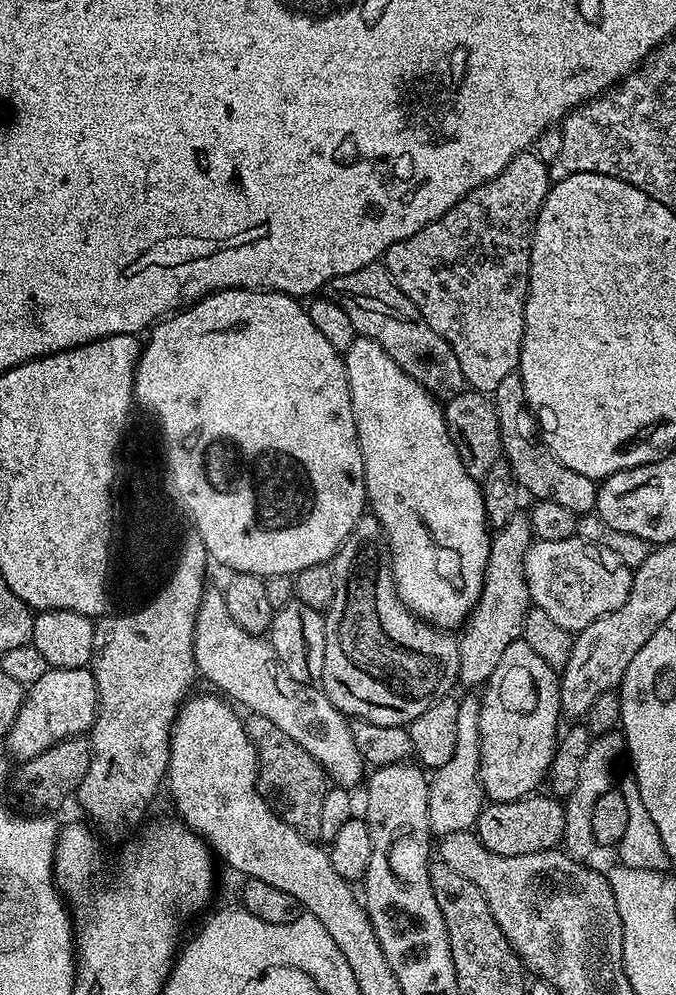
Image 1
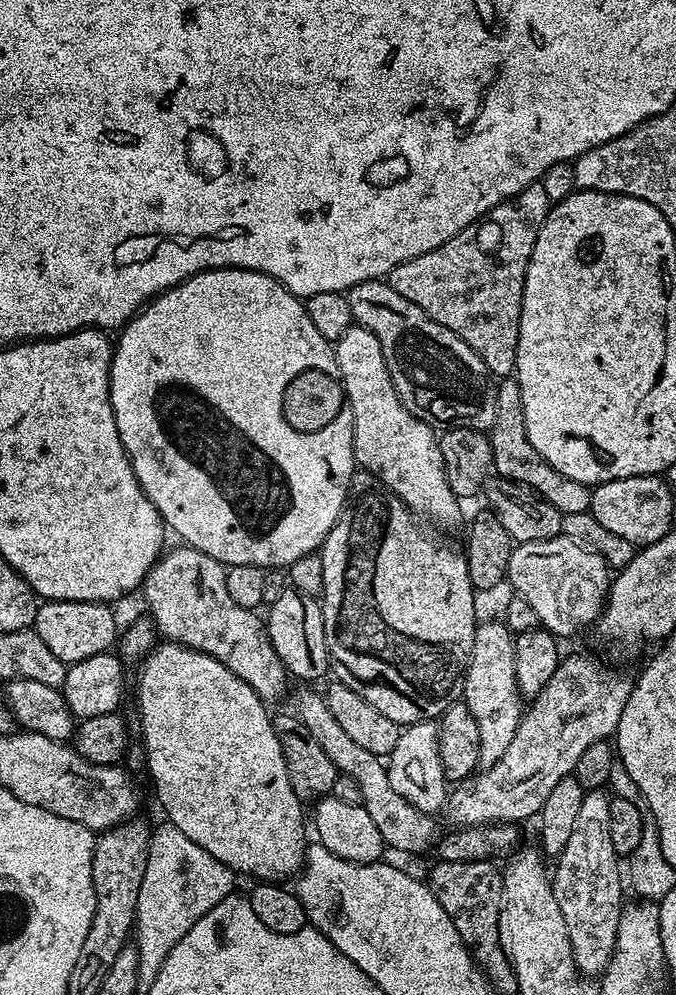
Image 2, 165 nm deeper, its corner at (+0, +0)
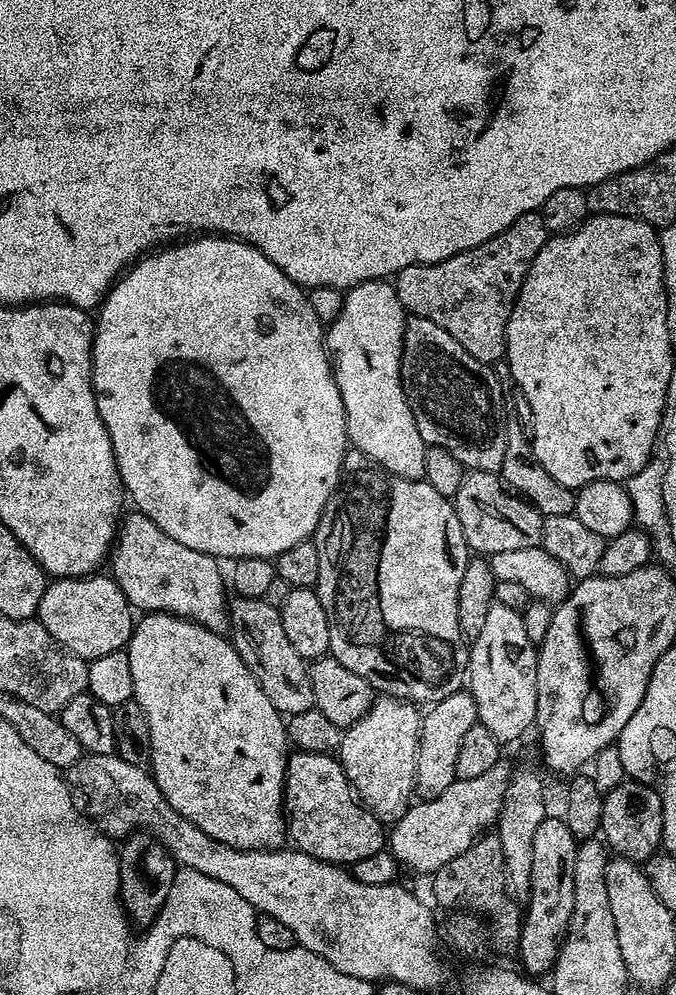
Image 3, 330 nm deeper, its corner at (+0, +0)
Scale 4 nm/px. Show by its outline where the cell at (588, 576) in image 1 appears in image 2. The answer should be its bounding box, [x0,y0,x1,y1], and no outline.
[507,535,610,638]

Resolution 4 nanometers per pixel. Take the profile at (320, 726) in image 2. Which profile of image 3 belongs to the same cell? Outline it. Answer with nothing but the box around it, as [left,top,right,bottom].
[228,596,316,714]

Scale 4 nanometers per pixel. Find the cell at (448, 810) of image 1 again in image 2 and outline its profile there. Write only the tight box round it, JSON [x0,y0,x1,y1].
[462,623,522,770]

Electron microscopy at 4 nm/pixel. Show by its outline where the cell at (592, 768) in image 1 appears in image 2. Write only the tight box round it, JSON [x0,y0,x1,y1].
[550,791,626,978]

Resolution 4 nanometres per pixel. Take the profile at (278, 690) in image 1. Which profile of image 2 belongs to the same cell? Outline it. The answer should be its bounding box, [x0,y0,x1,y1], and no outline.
[142,546,290,702]

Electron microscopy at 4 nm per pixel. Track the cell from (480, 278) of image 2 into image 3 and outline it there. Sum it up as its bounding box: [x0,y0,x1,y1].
[394,211,550,366]

